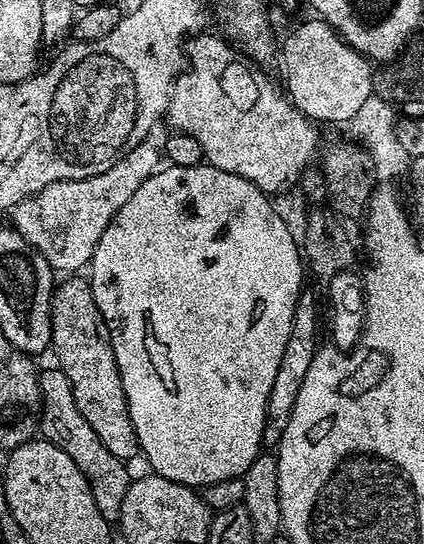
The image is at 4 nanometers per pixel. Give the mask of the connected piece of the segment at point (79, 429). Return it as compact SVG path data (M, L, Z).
M58 368L47 371L44 369L39 375L39 387L43 397L42 437L57 448L61 448L61 452L65 452L65 456L69 456L69 460L73 460L73 464L81 468L81 472L87 478L87 483L91 485L93 500L97 500L97 508L101 516L109 520L118 519L121 502L125 500L125 492L129 485L128 463L122 458L113 456L113 452L109 452L109 448L105 448L105 444L97 438L97 433L93 432L93 428L89 428L89 420L81 416L81 408L77 408L73 388L63 371Z

